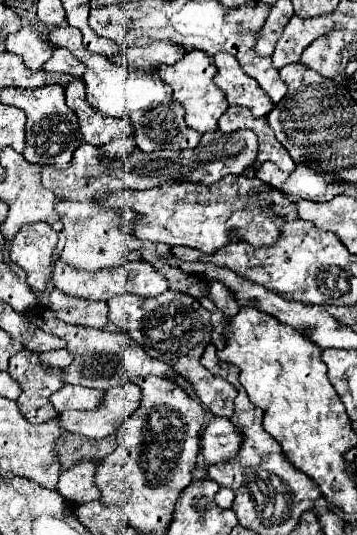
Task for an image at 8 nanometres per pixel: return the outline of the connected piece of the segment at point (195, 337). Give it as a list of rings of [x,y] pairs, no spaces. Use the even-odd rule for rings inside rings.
[[[168,290],[166,294],[158,296],[154,300],[134,298],[132,294],[116,296],[108,302],[108,318],[118,326],[118,330],[130,334],[150,356],[170,362],[174,370],[178,370],[194,388],[196,396],[202,400],[206,408],[210,408],[216,416],[230,418],[234,414],[234,398],[236,390],[230,382],[224,378],[218,378],[210,374],[202,364],[200,356],[202,350],[210,344],[212,324],[210,324],[210,312],[200,306],[200,302],[186,294],[174,294]]]

